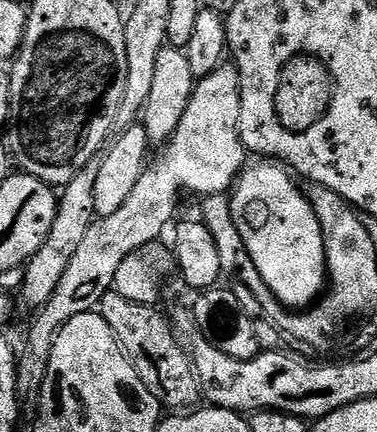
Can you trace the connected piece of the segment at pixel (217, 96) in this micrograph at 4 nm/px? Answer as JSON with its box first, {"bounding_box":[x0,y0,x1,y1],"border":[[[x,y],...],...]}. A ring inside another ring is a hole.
{"bounding_box":[17,63,247,415],"border":[[[224,63],[212,75],[200,78],[196,84],[189,105],[177,125],[177,131],[160,149],[159,155],[144,168],[137,186],[133,187],[132,194],[126,199],[124,206],[115,211],[111,216],[96,218],[90,225],[88,234],[77,247],[69,268],[57,285],[57,290],[50,297],[49,303],[44,305],[36,314],[36,321],[30,327],[25,347],[21,349],[21,356],[17,361],[19,371],[19,404],[24,414],[31,415],[36,412],[39,396],[45,383],[45,375],[49,371],[49,358],[52,355],[53,343],[61,327],[69,319],[77,315],[92,312],[109,293],[115,284],[117,270],[124,259],[128,258],[135,250],[145,245],[154,244],[167,227],[174,222],[174,215],[179,205],[182,189],[189,193],[199,193],[204,197],[209,194],[227,193],[233,186],[239,174],[247,163],[247,152],[240,139],[240,75],[234,64]]]}

